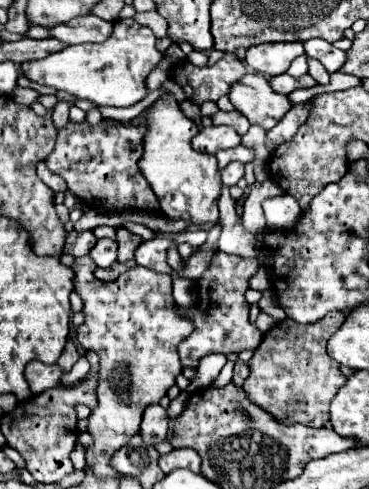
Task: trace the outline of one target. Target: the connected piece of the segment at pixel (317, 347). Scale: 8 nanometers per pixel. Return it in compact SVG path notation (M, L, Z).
M330 312L322 320L306 326L298 326L286 318L266 332L262 344L248 362L250 376L242 386L248 398L284 424L298 422L312 428L322 428L324 422L330 420L332 398L346 382L346 376L338 370L340 364L326 352L328 338L342 326L340 314L342 312Z

